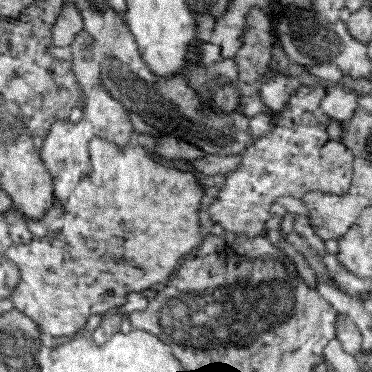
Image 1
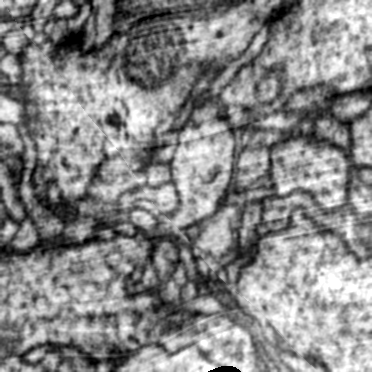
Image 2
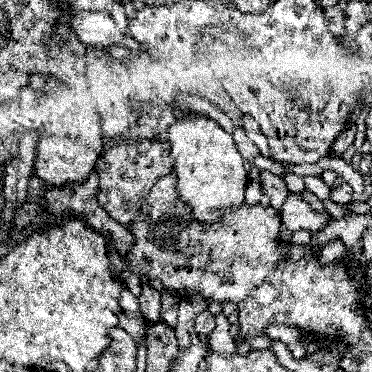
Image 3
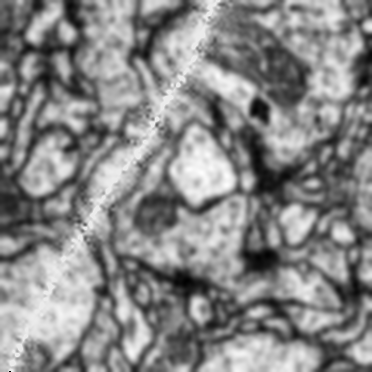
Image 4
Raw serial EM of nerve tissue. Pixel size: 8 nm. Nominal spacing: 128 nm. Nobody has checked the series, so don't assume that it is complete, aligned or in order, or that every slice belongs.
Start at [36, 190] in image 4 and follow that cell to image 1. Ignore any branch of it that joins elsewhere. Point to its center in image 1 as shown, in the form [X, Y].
[72, 152]

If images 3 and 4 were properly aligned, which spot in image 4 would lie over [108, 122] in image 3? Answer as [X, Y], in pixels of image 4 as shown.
[89, 137]

